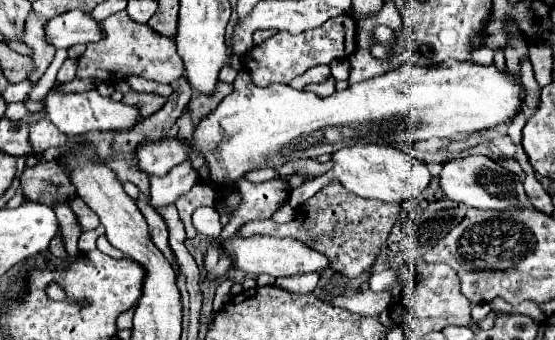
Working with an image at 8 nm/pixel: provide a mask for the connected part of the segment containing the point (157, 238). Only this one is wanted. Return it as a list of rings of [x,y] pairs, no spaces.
[[[139,196],[139,198],[137,198],[137,206],[139,206],[141,214],[145,216],[145,220],[147,220],[147,224],[149,224],[149,234],[151,234],[153,244],[165,254],[165,258],[171,262],[175,274],[179,276],[179,264],[177,264],[175,254],[171,252],[171,246],[169,246],[169,240],[167,240],[167,234],[169,234],[169,232],[167,232],[165,220],[161,218],[159,212],[155,212],[155,210],[151,210],[151,206],[147,206],[147,196]]]

